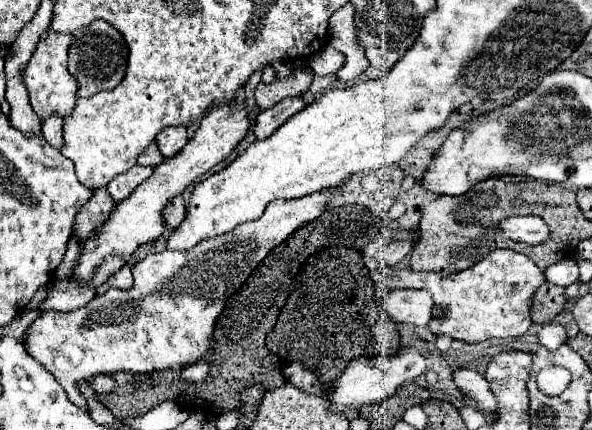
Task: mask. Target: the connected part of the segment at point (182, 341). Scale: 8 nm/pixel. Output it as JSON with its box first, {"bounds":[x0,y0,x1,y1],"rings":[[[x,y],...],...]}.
{"bounds":[25,191,333,407],"rings":[[[333,191],[311,193],[291,201],[271,201],[263,217],[235,227],[231,233],[199,241],[191,251],[149,253],[133,267],[133,287],[107,289],[71,313],[47,311],[27,329],[25,349],[47,367],[75,405],[87,407],[75,391],[79,379],[95,373],[187,367],[215,347],[213,331],[225,301],[237,291],[265,255],[295,229],[317,219]]]}

